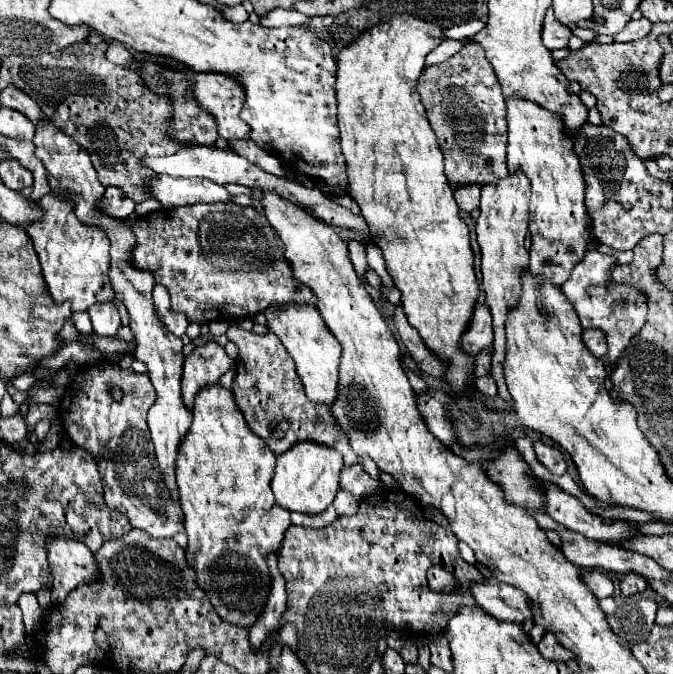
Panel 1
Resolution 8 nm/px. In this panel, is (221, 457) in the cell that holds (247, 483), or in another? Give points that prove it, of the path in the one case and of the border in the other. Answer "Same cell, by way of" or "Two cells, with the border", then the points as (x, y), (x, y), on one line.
Same cell, by way of (243, 477)

